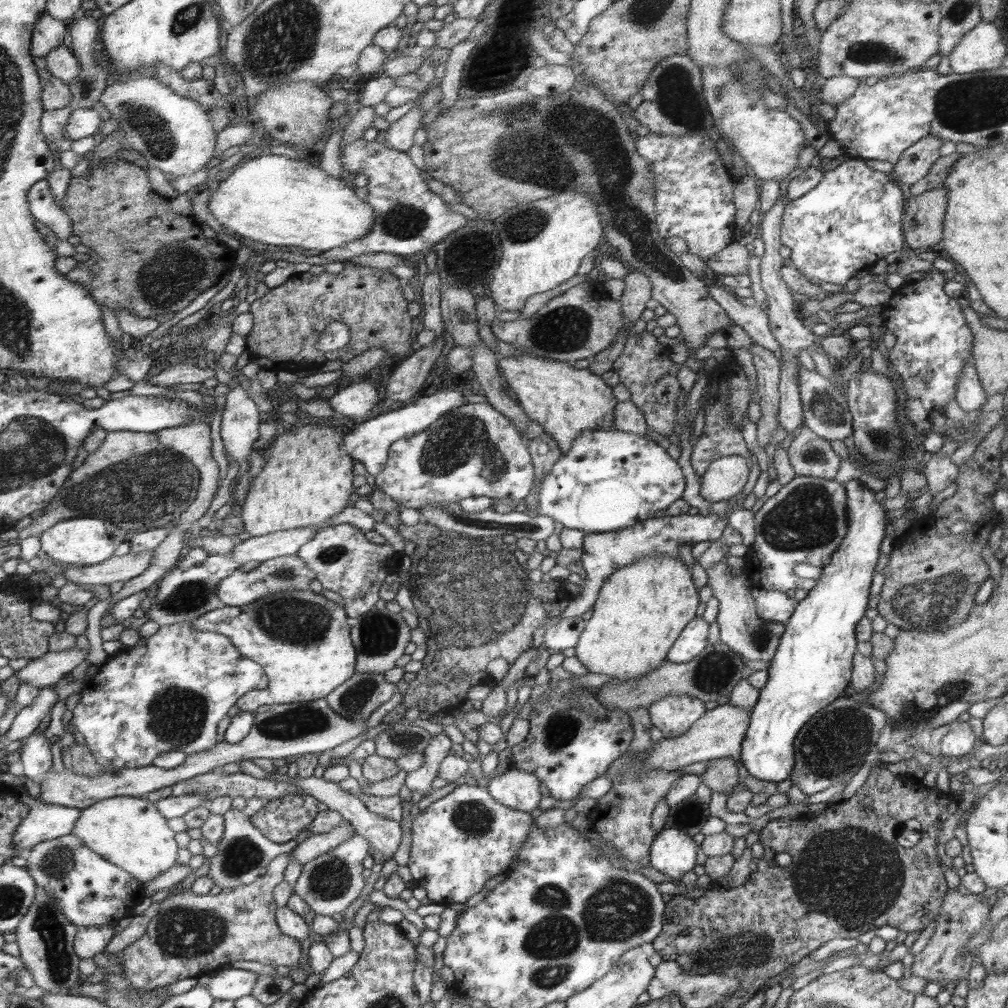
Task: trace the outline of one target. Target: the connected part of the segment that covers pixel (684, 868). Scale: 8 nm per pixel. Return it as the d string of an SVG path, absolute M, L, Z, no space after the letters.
M664 828L654 837L649 855L652 868L678 880L694 868L698 844L686 831Z

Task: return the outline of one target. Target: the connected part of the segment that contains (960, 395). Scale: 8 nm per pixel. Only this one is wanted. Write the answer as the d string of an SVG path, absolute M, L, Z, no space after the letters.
M968 358L968 364L964 366L958 384L956 384L956 402L966 412L974 412L984 406L986 391L980 383L977 370L972 358Z

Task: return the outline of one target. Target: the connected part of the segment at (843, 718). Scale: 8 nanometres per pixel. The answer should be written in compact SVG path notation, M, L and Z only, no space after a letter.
M859 697L838 698L800 729L795 740L795 769L789 780L807 796L849 782L860 771L866 755L877 751L876 742L888 720L888 714L867 705Z

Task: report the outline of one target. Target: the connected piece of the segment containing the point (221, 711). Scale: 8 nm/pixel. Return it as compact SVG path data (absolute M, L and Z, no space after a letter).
M178 622L160 627L154 636L149 637L146 642L138 642L135 646L125 647L115 655L107 658L106 661L98 666L98 673L92 678L87 678L80 694L78 704L74 706L72 724L76 726L81 736L86 739L87 747L95 759L95 762L101 766L114 766L117 770L120 768L143 768L153 766L156 756L164 752L184 752L186 755L199 754L206 750L211 750L218 743L218 722L228 716L228 710L236 704L236 700L243 697L244 694L251 693L252 690L263 690L268 685L268 678L263 671L263 667L256 663L254 659L245 658L236 649L231 638L216 634L214 632L200 632L196 630L189 622Z

